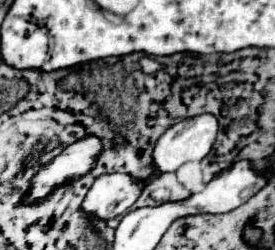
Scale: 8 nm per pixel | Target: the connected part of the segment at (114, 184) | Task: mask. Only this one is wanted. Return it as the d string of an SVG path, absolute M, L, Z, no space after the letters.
M130 173L100 175L88 191L82 209L90 217L112 219L126 213L142 193L142 183Z

